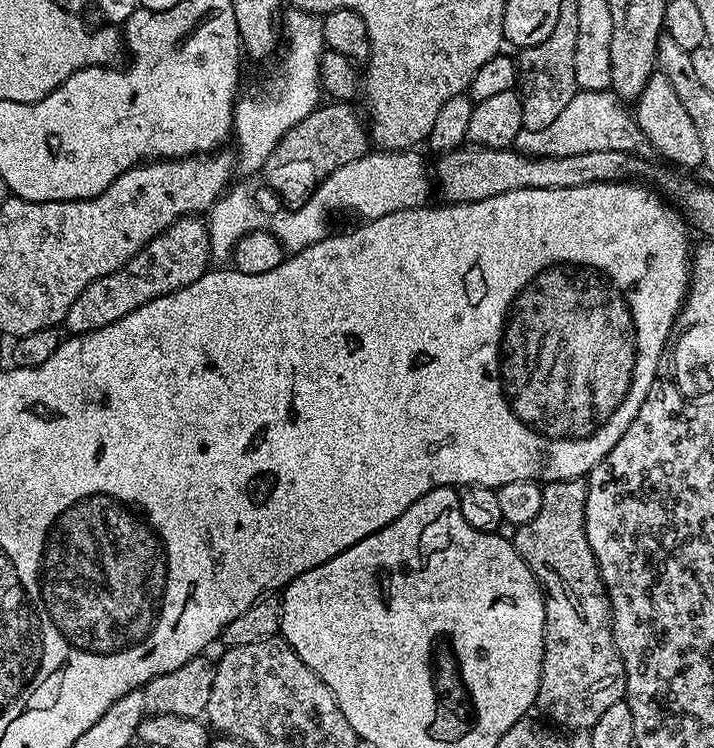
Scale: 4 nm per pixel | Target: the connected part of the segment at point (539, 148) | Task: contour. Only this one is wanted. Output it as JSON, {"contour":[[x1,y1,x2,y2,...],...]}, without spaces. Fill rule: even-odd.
{"contour":[[611,90,602,92,582,92,577,91,574,98,570,98,566,110,546,126,546,130,522,131,518,134,515,147,528,156,553,156,554,158,564,158,566,154,590,154,593,150,614,150,615,152,627,152,635,154,641,158,648,158,653,155,652,144,642,134,638,126,635,115,628,112,625,103]]}

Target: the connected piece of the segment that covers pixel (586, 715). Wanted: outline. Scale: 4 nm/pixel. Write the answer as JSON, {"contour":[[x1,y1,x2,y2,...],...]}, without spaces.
{"contour":[[583,479,550,480,543,485,542,510,538,510,530,522,519,525,511,540,518,554,528,564,528,569,536,575,536,580,544,593,544,653,542,654,542,674,536,695,535,707,544,716,549,716,556,724,567,730,591,730,594,722,610,710,610,706,621,703,626,696,626,674,624,663,616,653,616,643,612,633,612,607,608,592,590,550,586,538,586,494,588,485]]}

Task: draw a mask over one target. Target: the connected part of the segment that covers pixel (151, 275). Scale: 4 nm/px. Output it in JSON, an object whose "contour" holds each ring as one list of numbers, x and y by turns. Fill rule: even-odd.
{"contour":[[196,214,184,216,146,242,146,246,142,246,126,266,90,282,90,286,74,298,74,306,70,306,63,327,69,328,67,331,73,336,102,330,102,326,110,326,110,322,126,318,130,310,138,310,138,306,146,306,146,302,154,302,154,298,162,298,174,290,182,290,182,286,190,286,190,282,202,278,202,274,209,271,211,260,207,223]]}

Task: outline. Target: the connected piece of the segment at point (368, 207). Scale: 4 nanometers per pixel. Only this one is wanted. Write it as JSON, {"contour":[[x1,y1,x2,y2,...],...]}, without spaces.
{"contour":[[416,150,369,151,367,157,354,162,346,162,346,166,338,166,334,174,327,176,314,190,309,198,311,204,324,204,327,215,336,212,357,212,360,218,372,220,378,215,376,204,384,204,387,200,396,200,390,204,391,211,423,208,429,203,424,192,433,191,434,184,430,179,430,168]]}

